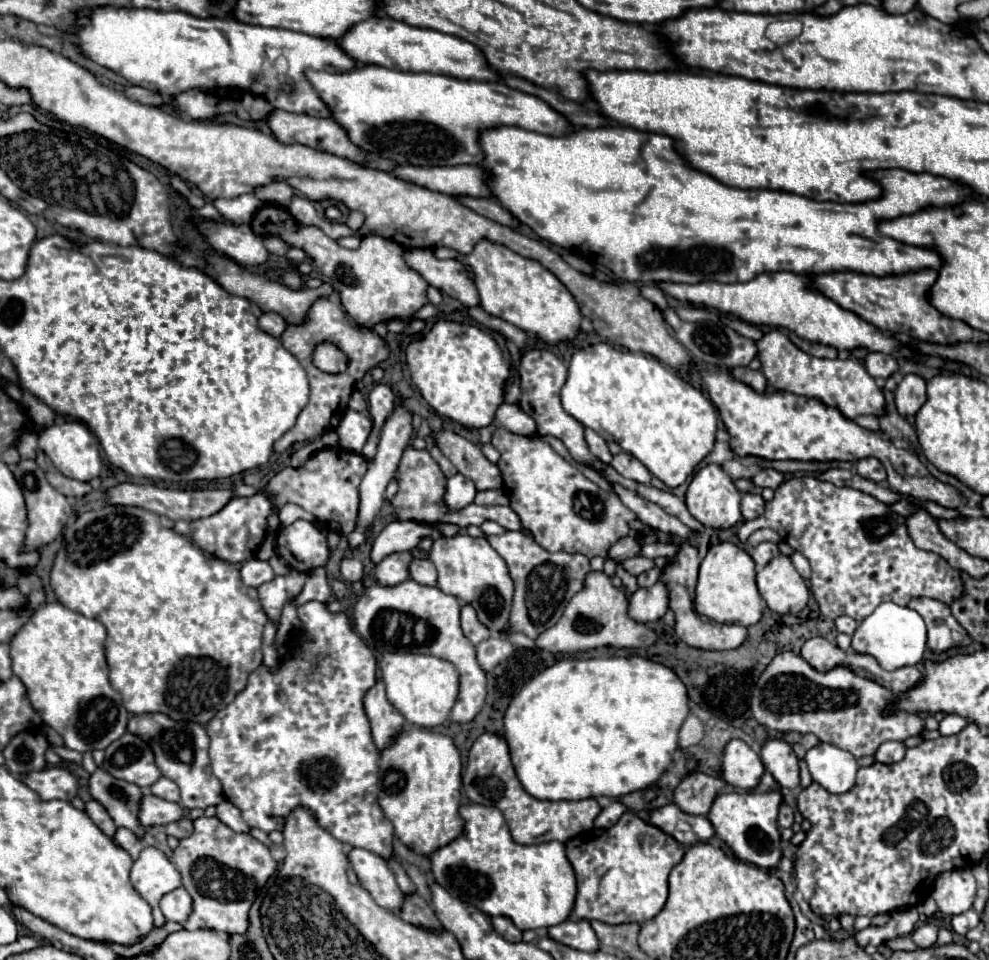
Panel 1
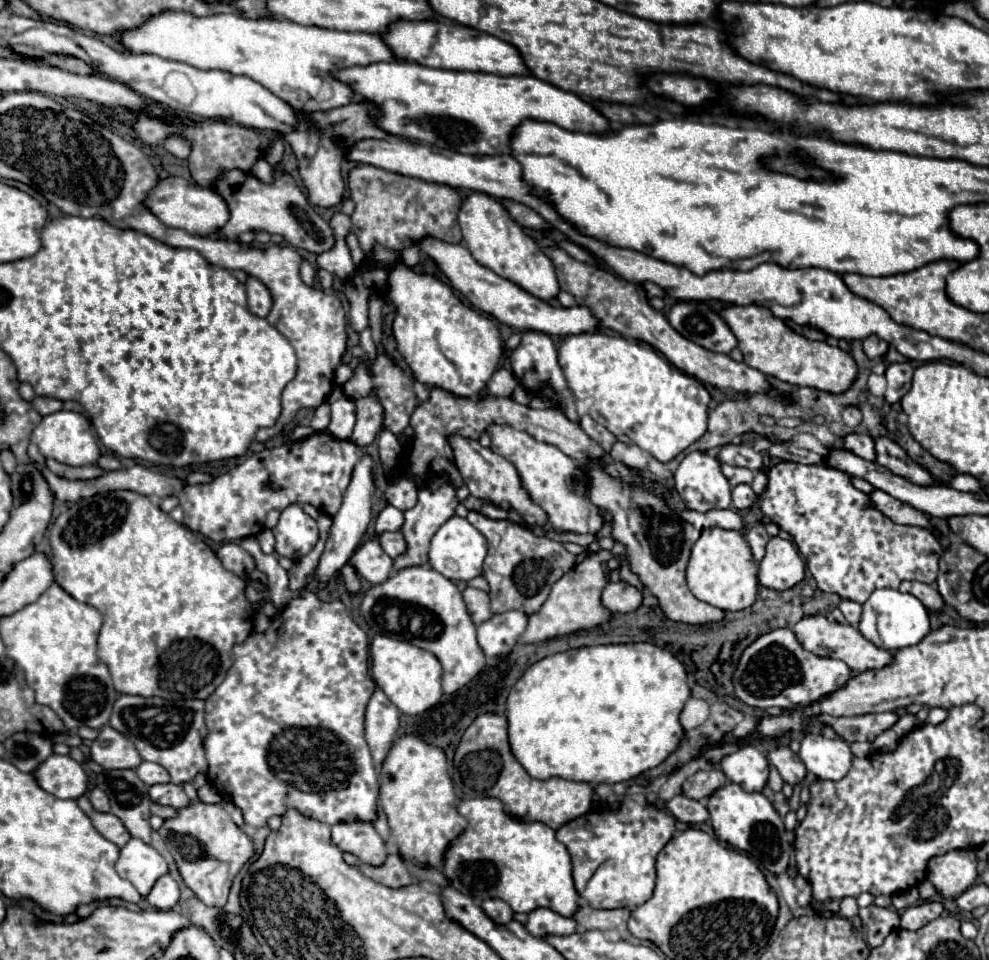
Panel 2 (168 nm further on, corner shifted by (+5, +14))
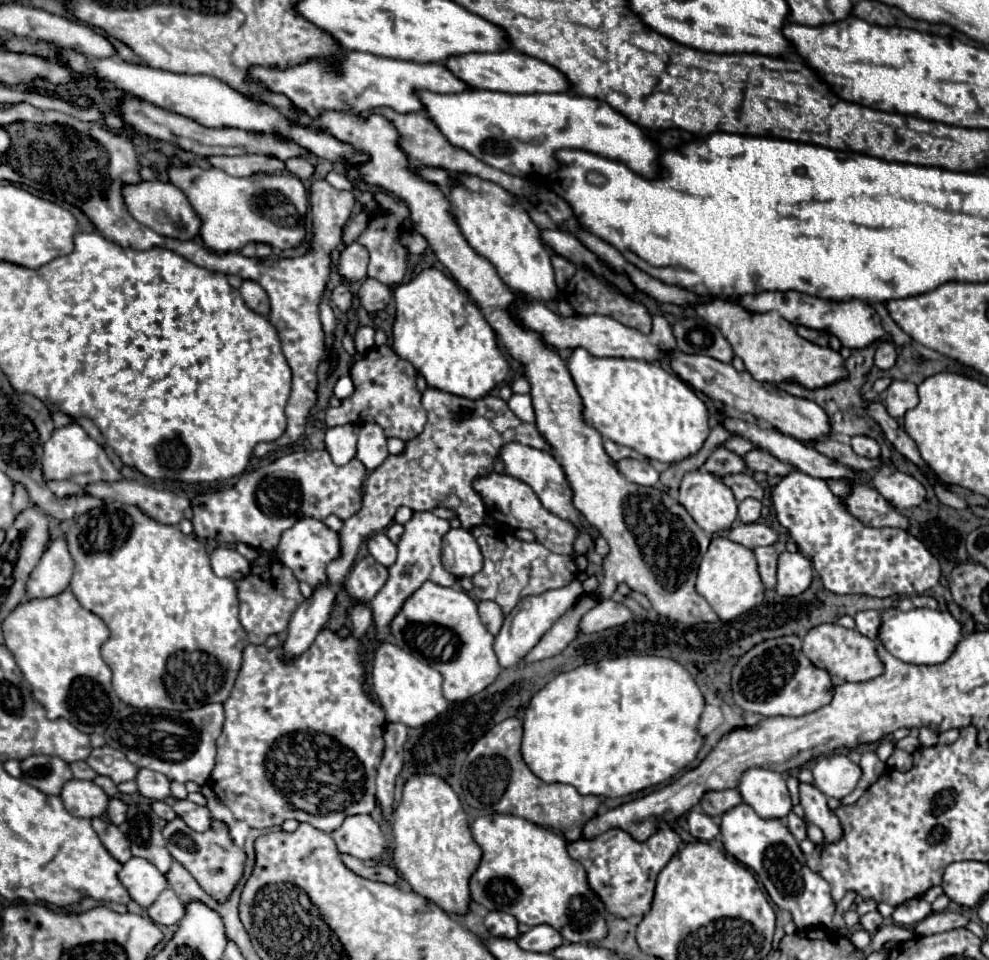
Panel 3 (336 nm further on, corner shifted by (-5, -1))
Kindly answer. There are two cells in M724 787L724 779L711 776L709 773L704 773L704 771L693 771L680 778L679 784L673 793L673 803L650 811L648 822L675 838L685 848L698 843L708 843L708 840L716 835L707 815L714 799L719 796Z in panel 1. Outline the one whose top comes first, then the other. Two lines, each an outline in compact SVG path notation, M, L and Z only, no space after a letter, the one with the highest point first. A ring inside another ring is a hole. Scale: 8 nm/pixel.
M693 771L680 778L673 793L673 804L687 814L707 816L724 787L724 779L704 771Z
M673 803L650 811L649 816L650 825L657 826L685 848L698 843L708 843L708 840L716 836L707 816L687 814Z

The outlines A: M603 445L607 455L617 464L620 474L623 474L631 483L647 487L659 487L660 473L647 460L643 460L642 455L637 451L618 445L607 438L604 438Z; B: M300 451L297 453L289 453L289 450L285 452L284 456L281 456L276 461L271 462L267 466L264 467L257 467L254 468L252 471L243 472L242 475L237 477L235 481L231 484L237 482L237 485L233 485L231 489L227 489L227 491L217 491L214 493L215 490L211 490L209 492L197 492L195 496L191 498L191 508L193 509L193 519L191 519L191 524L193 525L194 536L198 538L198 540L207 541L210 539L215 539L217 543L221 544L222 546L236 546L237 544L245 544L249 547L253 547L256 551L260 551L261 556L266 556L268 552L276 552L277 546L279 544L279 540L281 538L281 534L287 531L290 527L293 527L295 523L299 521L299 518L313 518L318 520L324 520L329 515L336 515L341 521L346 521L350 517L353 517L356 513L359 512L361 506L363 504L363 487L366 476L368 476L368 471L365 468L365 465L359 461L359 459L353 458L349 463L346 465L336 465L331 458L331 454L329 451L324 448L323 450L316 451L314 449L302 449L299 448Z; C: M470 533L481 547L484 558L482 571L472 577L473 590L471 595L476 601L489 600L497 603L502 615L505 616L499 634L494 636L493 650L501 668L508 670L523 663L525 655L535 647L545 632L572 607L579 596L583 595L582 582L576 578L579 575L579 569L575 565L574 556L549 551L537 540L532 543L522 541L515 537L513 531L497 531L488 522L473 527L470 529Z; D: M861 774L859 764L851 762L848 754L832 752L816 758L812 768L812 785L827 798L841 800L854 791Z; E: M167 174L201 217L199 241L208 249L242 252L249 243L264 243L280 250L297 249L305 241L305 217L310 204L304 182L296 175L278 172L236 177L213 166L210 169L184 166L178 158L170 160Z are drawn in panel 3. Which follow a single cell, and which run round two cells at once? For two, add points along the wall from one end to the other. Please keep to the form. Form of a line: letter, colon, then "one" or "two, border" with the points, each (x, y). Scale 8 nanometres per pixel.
A: two, border (642, 459), (623, 457), (615, 463)
B: one
C: two, border (575, 578), (564, 586), (547, 590), (541, 594), (526, 596), (506, 616)
D: one
E: one

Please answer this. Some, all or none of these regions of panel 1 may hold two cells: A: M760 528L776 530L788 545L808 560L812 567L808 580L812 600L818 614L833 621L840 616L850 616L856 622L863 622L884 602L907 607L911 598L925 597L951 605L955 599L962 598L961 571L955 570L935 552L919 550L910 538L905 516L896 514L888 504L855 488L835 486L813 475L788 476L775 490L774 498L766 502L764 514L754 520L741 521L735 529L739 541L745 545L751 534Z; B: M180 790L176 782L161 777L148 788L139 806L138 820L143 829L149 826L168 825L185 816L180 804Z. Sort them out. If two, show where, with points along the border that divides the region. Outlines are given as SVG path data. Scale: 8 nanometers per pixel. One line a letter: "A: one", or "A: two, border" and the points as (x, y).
A: one
B: two, border (148, 792), (150, 791), (154, 795), (179, 803)

